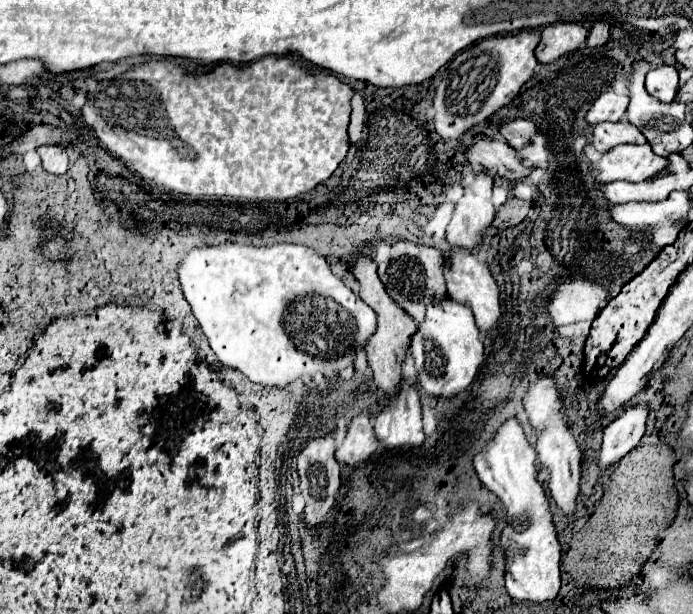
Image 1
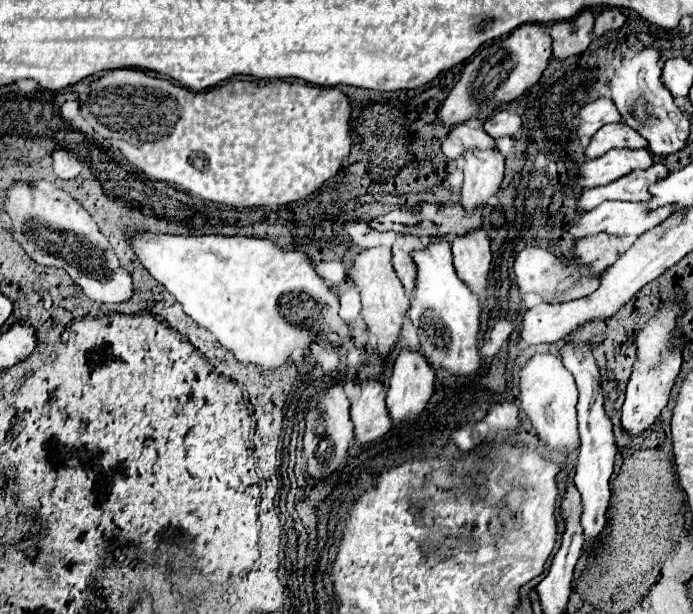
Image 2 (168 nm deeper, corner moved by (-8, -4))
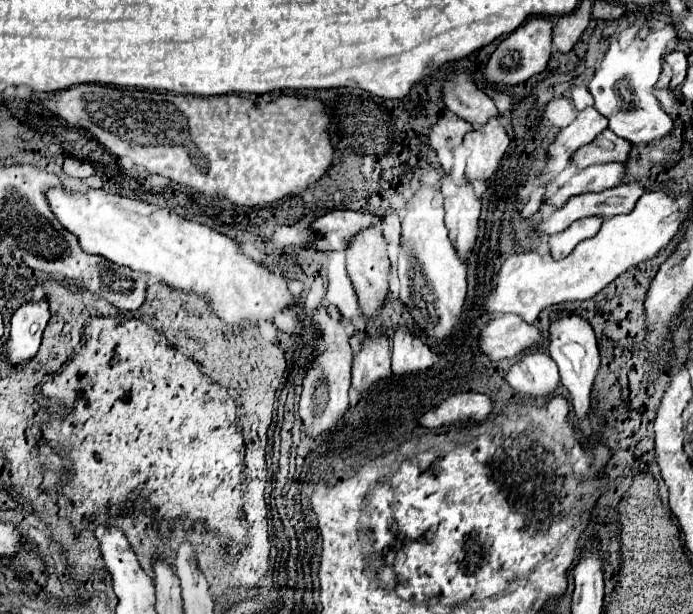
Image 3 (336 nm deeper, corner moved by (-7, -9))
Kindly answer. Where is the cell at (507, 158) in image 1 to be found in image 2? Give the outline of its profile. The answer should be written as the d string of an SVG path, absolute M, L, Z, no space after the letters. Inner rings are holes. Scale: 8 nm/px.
M476 118L458 124L442 142L442 152L452 160L464 158L468 150L490 150L490 148L496 148L496 140L486 134L482 122L478 122Z

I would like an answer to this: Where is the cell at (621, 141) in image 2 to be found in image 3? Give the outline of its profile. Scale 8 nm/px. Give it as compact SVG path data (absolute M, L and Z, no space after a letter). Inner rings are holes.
M605 129L599 137L595 137L589 145L583 145L571 159L575 161L577 169L585 169L597 163L613 163L613 161L627 161L631 143L617 137L611 129Z

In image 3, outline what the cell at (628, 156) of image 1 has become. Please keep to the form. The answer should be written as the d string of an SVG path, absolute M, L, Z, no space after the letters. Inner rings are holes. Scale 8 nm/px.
M603 163L591 165L577 175L573 175L565 185L561 185L545 203L553 207L563 207L569 197L581 195L581 193L591 193L591 191L605 191L621 183L625 173L623 163Z

